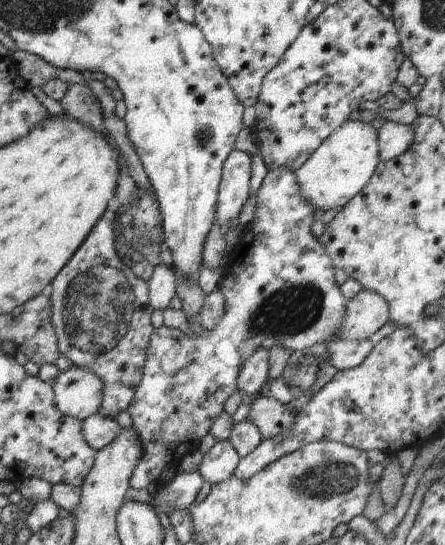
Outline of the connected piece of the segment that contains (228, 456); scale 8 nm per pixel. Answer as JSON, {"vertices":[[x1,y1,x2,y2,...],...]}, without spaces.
{"vertices":[[218,441,202,458,199,473,210,484,220,484,233,476,240,458,232,443]]}

